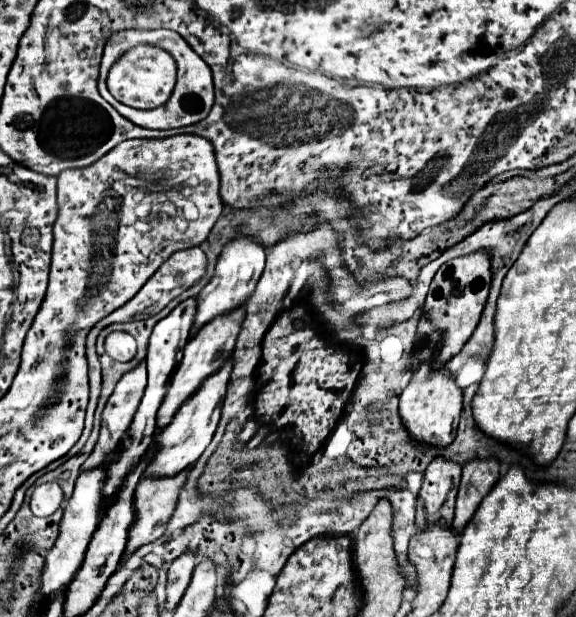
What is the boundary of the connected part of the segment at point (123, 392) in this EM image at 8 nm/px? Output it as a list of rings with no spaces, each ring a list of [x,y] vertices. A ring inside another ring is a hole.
[[[145,363],[123,375],[123,379],[117,383],[113,395],[109,397],[105,411],[103,411],[103,423],[101,423],[101,435],[93,449],[93,453],[87,457],[87,461],[81,465],[81,471],[91,471],[95,467],[101,467],[109,453],[113,453],[127,427],[131,425],[131,419],[139,407],[139,401],[143,397],[147,383],[147,371]]]

